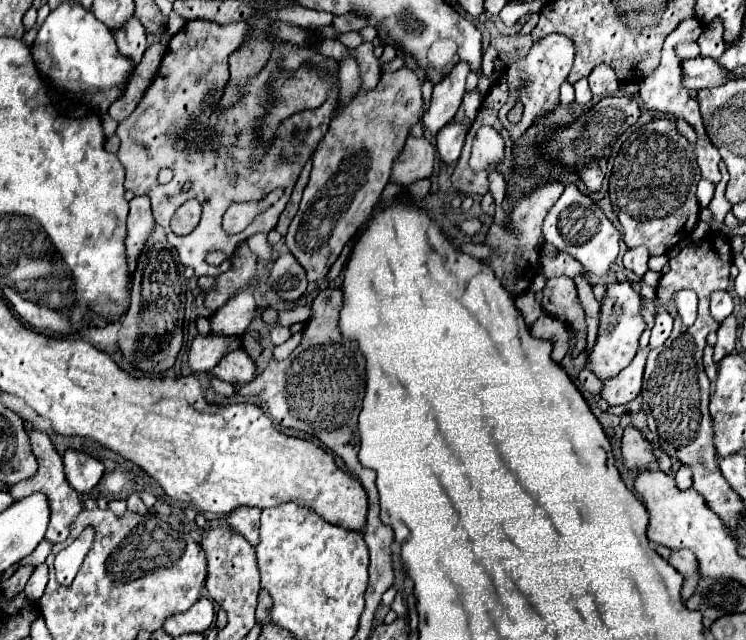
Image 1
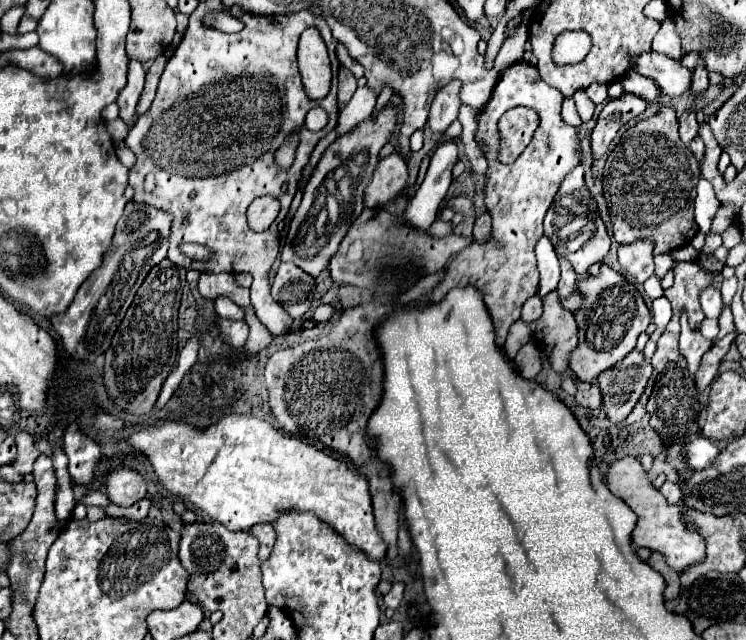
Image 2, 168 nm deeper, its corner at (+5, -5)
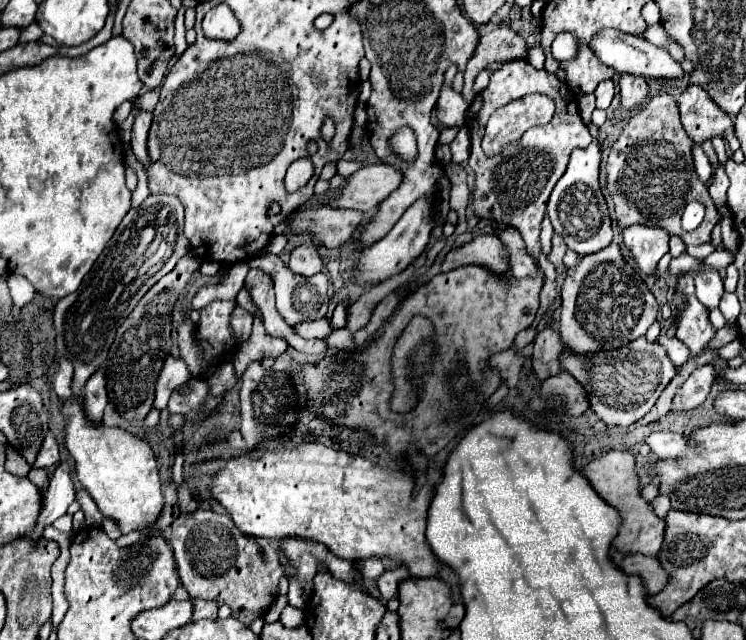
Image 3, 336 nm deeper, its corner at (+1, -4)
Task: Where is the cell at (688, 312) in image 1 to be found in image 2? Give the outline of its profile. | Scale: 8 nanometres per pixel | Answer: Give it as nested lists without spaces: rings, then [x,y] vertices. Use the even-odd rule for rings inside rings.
[[[681,314],[681,340],[679,340],[679,350],[681,354],[687,358],[689,362],[689,372],[695,374],[699,364],[701,364],[701,358],[703,354],[709,350],[711,342],[705,340],[701,334],[693,332],[687,324],[687,314]]]

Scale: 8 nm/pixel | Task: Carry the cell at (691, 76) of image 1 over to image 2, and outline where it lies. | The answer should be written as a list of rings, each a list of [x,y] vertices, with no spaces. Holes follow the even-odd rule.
[[[647,52],[633,58],[633,68],[643,76],[653,78],[661,92],[671,98],[691,90],[691,70],[669,56]]]

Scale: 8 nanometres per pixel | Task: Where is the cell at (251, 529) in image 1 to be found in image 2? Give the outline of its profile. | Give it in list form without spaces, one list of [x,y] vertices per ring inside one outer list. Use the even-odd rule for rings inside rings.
[[[263,522],[261,526],[253,526],[249,530],[249,534],[259,540],[259,554],[257,554],[257,558],[259,560],[265,560],[267,554],[271,554],[271,546],[273,546],[273,540],[275,540],[273,526],[267,524],[267,522]]]

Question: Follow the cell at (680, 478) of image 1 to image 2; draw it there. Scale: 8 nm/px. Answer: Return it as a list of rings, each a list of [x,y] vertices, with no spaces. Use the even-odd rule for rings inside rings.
[[[665,482],[661,488],[661,494],[671,502],[671,504],[677,504],[677,502],[681,502],[681,488],[679,488],[679,484],[675,484],[675,482]]]

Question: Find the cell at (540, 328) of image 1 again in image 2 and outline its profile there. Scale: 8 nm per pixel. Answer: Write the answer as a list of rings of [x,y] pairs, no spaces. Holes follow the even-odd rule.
[[[529,340],[525,346],[521,346],[521,350],[515,356],[515,362],[519,364],[523,378],[535,378],[541,372],[543,358],[541,358],[541,350],[537,348],[535,340]]]

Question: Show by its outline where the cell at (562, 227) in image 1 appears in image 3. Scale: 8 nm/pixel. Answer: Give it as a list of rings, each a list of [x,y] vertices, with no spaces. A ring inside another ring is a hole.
[[[589,127],[591,131],[591,143],[581,149],[573,149],[571,161],[567,165],[565,175],[557,181],[549,203],[547,203],[547,213],[553,223],[555,233],[559,233],[567,247],[573,249],[579,255],[589,255],[597,253],[603,247],[607,247],[613,239],[613,229],[611,229],[611,217],[607,211],[605,197],[601,193],[599,185],[599,165],[601,165],[601,145],[599,145],[599,127]]]

